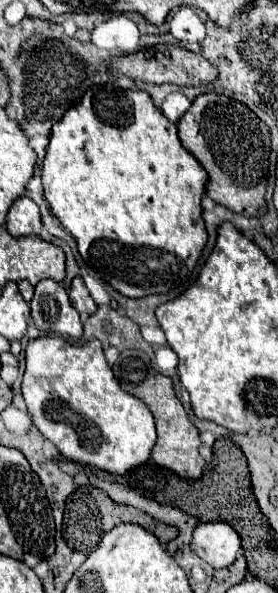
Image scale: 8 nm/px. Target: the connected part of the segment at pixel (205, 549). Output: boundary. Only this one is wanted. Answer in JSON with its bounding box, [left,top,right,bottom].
[192,522,242,570]

